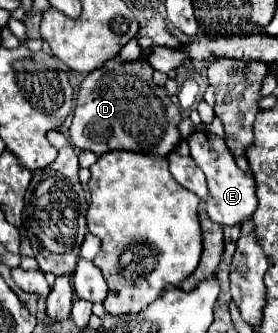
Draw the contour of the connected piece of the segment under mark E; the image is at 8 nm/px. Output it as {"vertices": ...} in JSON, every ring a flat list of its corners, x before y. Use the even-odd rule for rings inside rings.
{"vertices":[[201,130,201,132,193,132,187,142,191,148,191,158,207,176,209,196,205,200,205,208,207,208,209,218,221,226,239,226,241,222,251,220,253,212,257,210,257,194,255,194,257,184,251,174,239,170,225,140,211,132]]}

